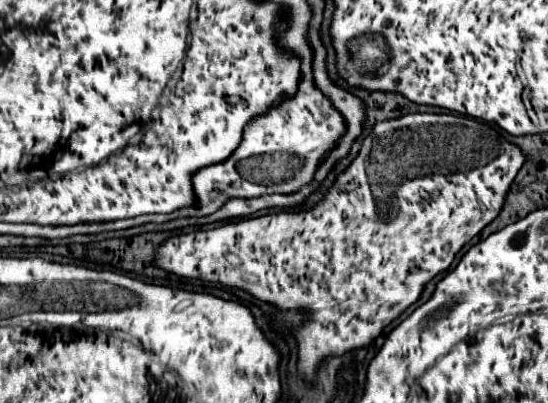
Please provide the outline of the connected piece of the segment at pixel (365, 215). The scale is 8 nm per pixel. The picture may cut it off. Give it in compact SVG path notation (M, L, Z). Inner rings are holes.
M410 113L404 115L400 119L392 119L392 121L384 121L384 123L376 123L372 133L370 133L370 153L368 157L356 157L352 161L352 165L338 177L334 189L332 189L332 197L344 197L340 201L324 201L318 207L310 209L310 211L300 211L300 213L272 213L272 215L264 215L264 217L250 217L250 219L240 219L234 223L226 223L222 227L210 229L210 231L198 231L198 233L186 233L186 235L178 235L178 237L170 237L158 251L156 255L156 265L188 277L188 279L204 279L204 281L220 281L224 285L232 285L232 287L240 287L248 293L252 293L258 299L276 303L280 310L304 310L307 313L307 320L295 332L298 343L298 371L302 378L310 383L316 379L316 371L320 362L328 357L328 355L340 355L344 351L356 349L356 347L366 347L370 341L374 341L382 329L396 319L408 305L412 305L424 285L436 277L440 271L446 271L452 261L454 255L462 249L464 243L468 243L474 235L478 235L490 221L496 219L496 215L500 213L502 205L504 205L504 197L514 181L514 177L518 175L518 171L522 169L522 165L526 163L526 153L518 147L512 145L510 141L504 139L504 135L500 131L496 131L490 123L472 119L472 117L460 117L460 115L450 115L450 113ZM228 253L238 255L242 265L232 265L228 263Z

